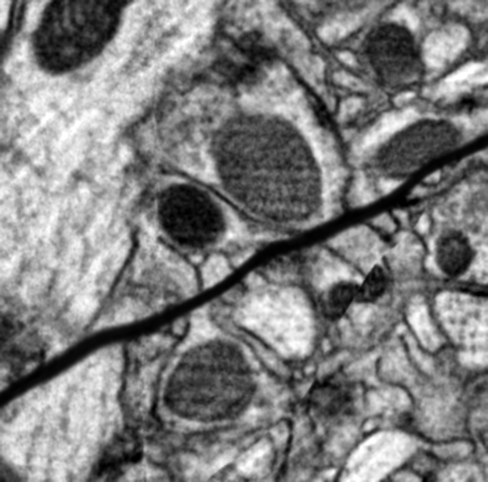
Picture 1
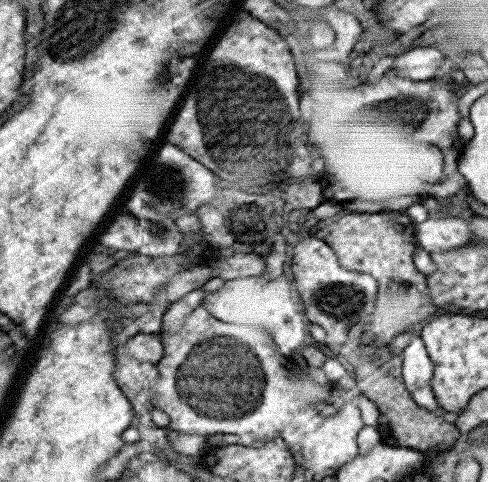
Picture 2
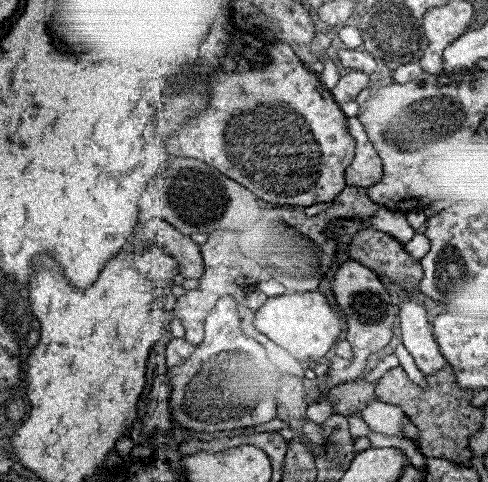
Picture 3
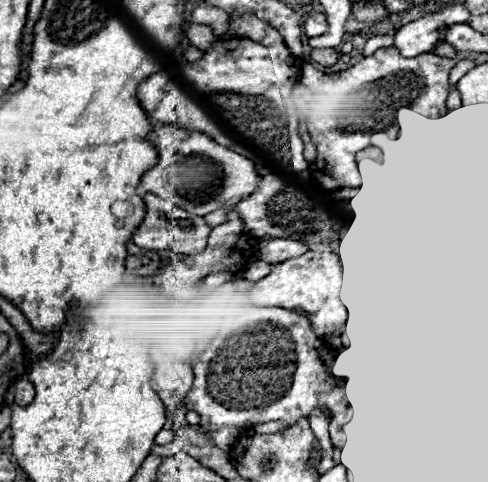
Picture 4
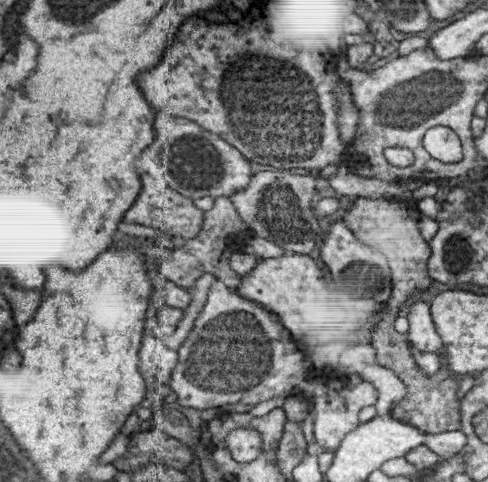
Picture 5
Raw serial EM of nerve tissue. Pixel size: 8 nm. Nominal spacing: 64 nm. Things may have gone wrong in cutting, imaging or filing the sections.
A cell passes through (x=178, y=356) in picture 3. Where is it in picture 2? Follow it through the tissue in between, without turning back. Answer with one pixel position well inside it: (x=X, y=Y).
(x=146, y=348)

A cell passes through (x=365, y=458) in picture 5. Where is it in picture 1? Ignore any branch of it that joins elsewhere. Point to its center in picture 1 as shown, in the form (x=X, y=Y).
(x=373, y=461)

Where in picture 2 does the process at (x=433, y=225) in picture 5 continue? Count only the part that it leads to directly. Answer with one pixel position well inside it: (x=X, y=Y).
(x=424, y=263)

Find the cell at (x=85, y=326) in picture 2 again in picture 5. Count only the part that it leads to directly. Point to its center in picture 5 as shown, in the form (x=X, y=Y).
(x=79, y=376)

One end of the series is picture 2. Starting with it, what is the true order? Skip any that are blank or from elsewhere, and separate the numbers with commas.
2, 4, 5, 1, 3

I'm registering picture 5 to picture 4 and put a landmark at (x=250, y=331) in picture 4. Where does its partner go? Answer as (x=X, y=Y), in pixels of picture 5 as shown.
(x=230, y=318)

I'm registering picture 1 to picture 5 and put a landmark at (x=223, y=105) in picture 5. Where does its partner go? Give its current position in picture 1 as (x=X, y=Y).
(x=212, y=157)

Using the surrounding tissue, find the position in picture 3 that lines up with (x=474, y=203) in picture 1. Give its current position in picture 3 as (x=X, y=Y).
(x=471, y=224)

